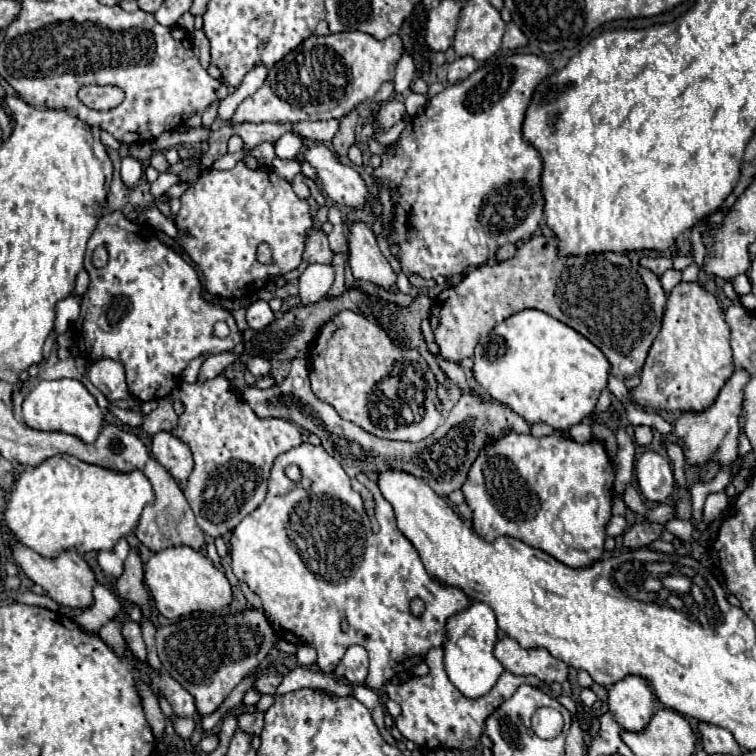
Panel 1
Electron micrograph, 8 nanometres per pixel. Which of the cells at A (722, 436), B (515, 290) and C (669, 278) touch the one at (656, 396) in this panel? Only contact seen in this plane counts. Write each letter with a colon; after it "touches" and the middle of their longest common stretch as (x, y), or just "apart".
A: touches (714, 400)
B: touches (658, 332)
C: touches (674, 287)

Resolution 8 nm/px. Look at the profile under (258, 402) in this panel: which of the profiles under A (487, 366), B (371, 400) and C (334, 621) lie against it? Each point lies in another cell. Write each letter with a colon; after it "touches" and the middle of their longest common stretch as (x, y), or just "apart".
A: touches (505, 405)
B: touches (357, 423)
C: touches (335, 460)

